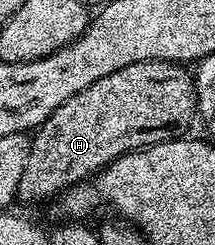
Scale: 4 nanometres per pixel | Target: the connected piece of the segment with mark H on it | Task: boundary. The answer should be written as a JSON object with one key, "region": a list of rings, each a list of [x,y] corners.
{"region":[[[167,60],[135,62],[131,66],[123,66],[123,70],[115,70],[115,74],[107,74],[107,78],[99,78],[99,82],[87,86],[87,90],[79,90],[79,94],[75,94],[75,98],[67,98],[67,102],[63,102],[63,106],[59,106],[59,110],[55,110],[55,114],[48,116],[41,124],[41,127],[32,133],[29,153],[27,154],[27,166],[23,166],[23,178],[19,178],[17,200],[20,203],[33,204],[36,200],[47,199],[48,196],[58,197],[61,193],[64,193],[66,188],[71,188],[74,184],[80,184],[81,181],[90,179],[94,174],[100,172],[102,168],[110,164],[112,160],[119,159],[126,152],[139,148],[149,148],[152,144],[161,144],[165,140],[175,140],[184,137],[188,133],[185,131],[192,126],[193,119],[196,118],[197,112],[199,113],[197,81],[194,73],[190,69],[188,72],[185,68],[188,67]]]}

